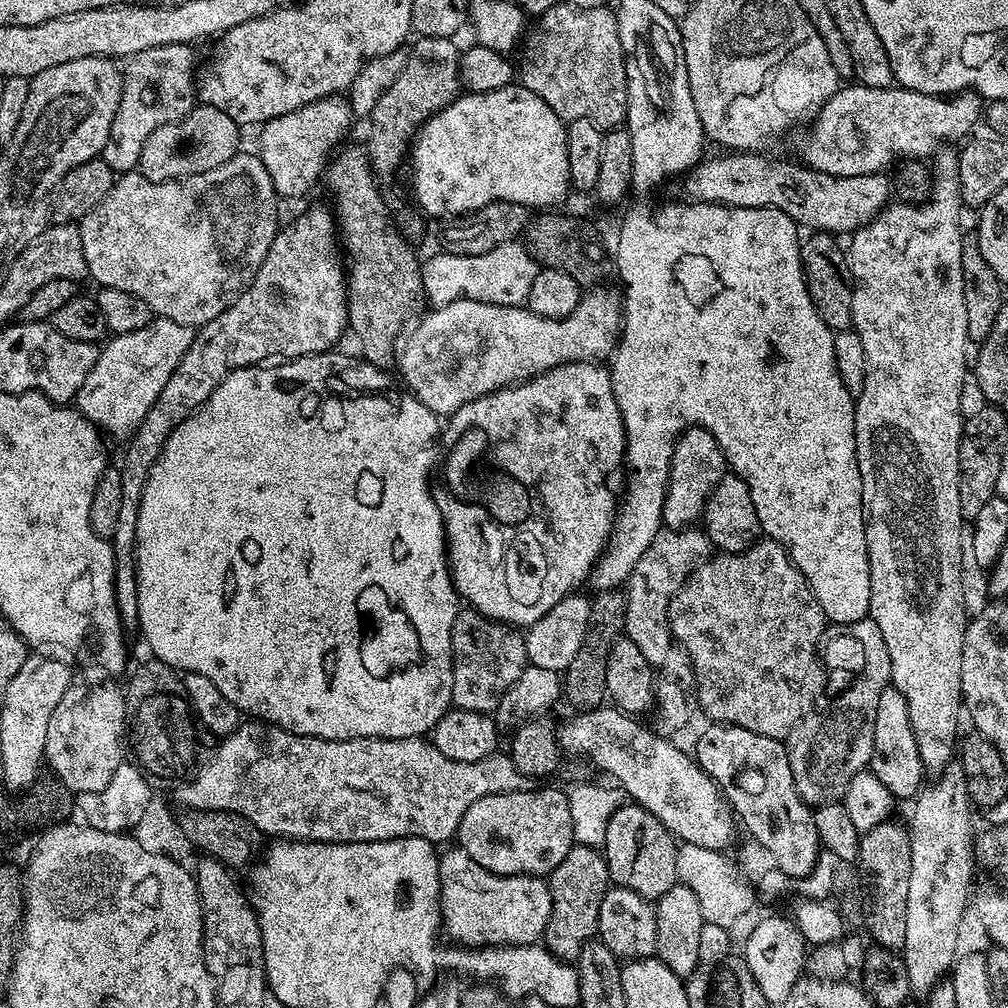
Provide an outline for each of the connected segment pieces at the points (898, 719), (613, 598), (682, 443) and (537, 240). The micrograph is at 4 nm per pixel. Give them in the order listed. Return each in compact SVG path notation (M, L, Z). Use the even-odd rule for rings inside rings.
M891 686L884 688L882 698L878 698L870 771L897 801L911 801L926 780L926 770L918 754L918 742L914 742L914 730L910 726L910 709L906 707L906 698L902 698L900 691Z
M620 590L596 592L591 597L590 622L586 630L586 638L582 638L582 646L577 656L570 661L570 666L562 674L562 692L573 704L573 709L587 710L599 708L605 703L608 695L606 686L606 658L612 641L617 634L624 631L624 593Z
M705 428L686 429L672 446L668 491L664 494L663 527L668 530L693 527L703 517L708 495L724 475L726 461L714 434Z
M544 210L533 215L522 233L524 249L541 268L562 270L574 278L581 289L588 290L599 285L604 276L604 248L596 241L592 228L576 216L559 216L559 211Z

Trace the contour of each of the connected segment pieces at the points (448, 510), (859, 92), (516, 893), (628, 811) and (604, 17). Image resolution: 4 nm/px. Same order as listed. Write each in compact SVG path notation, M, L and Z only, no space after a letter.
M579 360L562 366L554 366L534 378L524 380L521 384L512 384L497 392L486 394L482 398L474 398L466 402L466 406L447 417L442 428L442 452L444 485L435 493L440 513L444 519L444 534L448 542L448 562L452 573L452 583L463 603L476 609L486 618L496 620L499 624L515 626L526 630L546 610L554 610L562 598L573 595L580 583L587 581L592 575L592 567L596 559L603 553L609 536L612 535L612 523L618 511L618 496L612 493L608 485L608 475L624 464L624 447L626 446L626 430L622 422L622 414L618 410L618 402L614 398L611 371L603 363L591 360Z
M852 82L849 88L837 88L820 107L800 152L807 167L826 174L865 176L871 172L883 173L884 167L896 156L928 158L945 142L963 141L981 116L982 97L971 90L945 98L921 96L899 86L871 88Z
M452 846L448 853L440 856L440 918L442 921L443 935L450 939L457 940L457 945L465 948L486 948L489 946L503 946L505 944L535 944L543 937L546 930L546 922L550 922L550 910L552 909L552 895L548 889L547 879L538 876L499 876L474 862L466 850L458 846Z
M621 803L606 826L602 845L609 881L617 888L634 890L642 898L657 901L678 881L675 872L675 854L678 841L672 833L640 804Z
M558 2L550 10L539 13L536 29L527 33L523 41L524 53L518 60L518 80L526 90L538 94L554 114L565 122L586 118L611 130L628 119L628 91L626 90L626 66L622 54L622 42L618 38L618 22L611 7L583 8L571 2Z

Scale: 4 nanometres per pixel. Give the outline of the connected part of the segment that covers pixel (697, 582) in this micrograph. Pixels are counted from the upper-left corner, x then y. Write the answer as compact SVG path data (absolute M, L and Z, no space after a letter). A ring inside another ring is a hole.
M760 538L744 552L716 554L705 560L670 602L668 621L673 641L690 654L696 675L694 700L709 721L733 724L779 741L790 735L800 712L799 683L813 671L812 659L817 659L816 644L825 630L826 617L806 578L779 542Z

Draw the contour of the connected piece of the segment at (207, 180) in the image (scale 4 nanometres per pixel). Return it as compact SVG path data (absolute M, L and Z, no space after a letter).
M241 151L226 162L222 162L222 166L214 166L214 170L206 170L202 174L194 174L193 176L184 176L181 180L150 182L150 178L146 178L138 170L117 175L113 179L110 194L106 194L106 198L102 198L102 202L98 202L98 206L94 206L94 210L90 210L90 214L86 214L78 224L82 254L86 258L88 276L91 279L96 279L100 288L126 290L130 294L142 298L142 302L151 306L157 317L165 320L182 322L195 329L201 324L218 318L218 314L226 311L251 286L252 279L258 274L258 270L262 266L278 231L278 223L276 224L278 197L270 182L270 174L266 170L266 166L260 161L259 155L252 153L251 156L250 153L243 152Z

